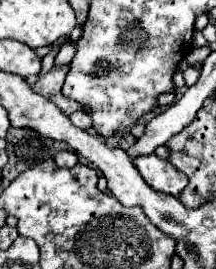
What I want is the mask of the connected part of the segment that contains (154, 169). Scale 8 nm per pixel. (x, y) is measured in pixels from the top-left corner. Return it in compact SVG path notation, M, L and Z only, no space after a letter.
M155 154L149 156L137 156L135 166L143 180L159 192L171 194L171 196L181 196L181 192L187 188L189 178L179 172L171 162L157 158Z

